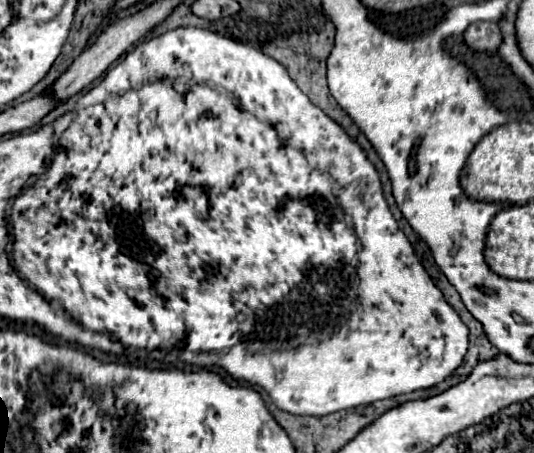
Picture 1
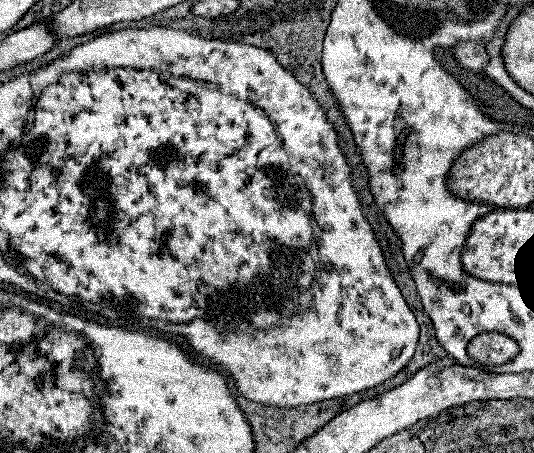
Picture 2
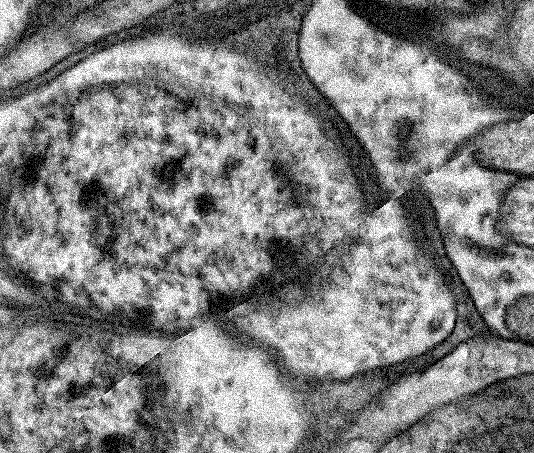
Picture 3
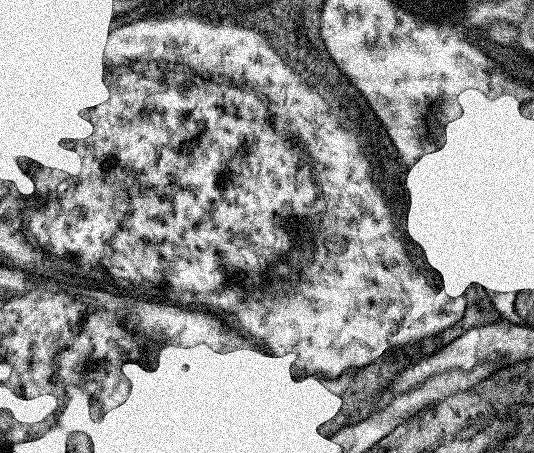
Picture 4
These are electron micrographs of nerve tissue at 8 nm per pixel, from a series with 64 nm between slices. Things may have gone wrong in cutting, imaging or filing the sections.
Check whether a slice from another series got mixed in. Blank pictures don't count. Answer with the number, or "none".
none

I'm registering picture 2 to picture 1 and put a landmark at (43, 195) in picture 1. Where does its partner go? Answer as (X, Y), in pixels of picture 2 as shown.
(16, 160)

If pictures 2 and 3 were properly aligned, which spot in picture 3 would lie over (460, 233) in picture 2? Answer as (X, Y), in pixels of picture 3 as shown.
(489, 201)

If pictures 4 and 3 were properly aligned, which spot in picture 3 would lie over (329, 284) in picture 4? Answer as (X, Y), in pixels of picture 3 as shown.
(338, 286)

